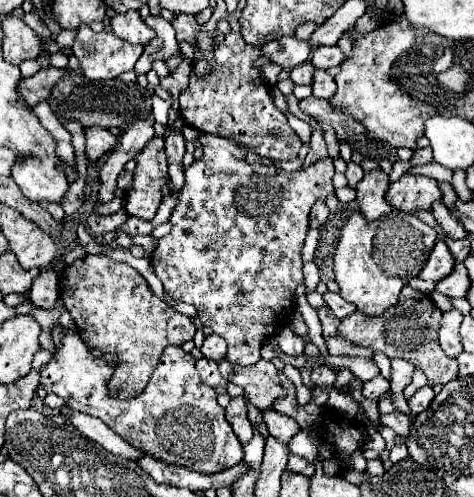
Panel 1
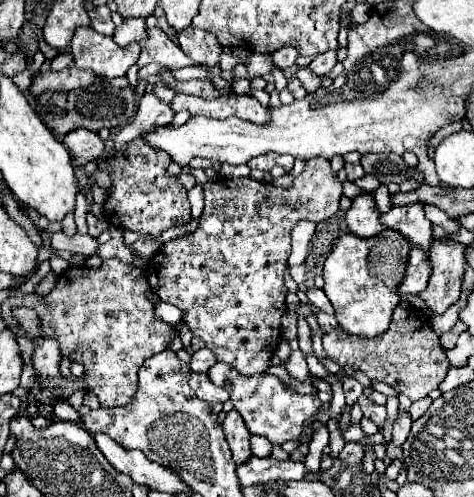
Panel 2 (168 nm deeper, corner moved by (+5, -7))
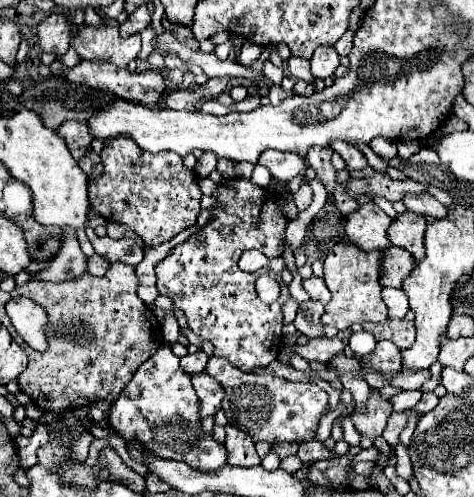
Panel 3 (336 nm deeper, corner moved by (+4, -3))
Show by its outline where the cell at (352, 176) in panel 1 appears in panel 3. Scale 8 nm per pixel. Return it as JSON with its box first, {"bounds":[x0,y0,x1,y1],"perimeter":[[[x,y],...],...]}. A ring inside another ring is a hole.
{"bounds":[330,139,368,169],"perimeter":[[[334,139],[334,143],[330,143],[330,147],[346,161],[348,169],[364,169],[368,165],[366,157],[350,143],[342,143],[340,139]]]}

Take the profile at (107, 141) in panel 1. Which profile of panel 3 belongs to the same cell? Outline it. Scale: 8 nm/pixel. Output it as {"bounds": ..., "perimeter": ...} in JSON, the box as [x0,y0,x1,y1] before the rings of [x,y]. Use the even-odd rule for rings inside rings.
{"bounds":[56,121,94,159],"perimeter":[[[66,121],[60,125],[60,129],[56,133],[66,141],[74,159],[80,159],[82,155],[86,155],[86,149],[90,147],[90,143],[94,139],[88,131],[88,125],[80,123],[80,121]]]}

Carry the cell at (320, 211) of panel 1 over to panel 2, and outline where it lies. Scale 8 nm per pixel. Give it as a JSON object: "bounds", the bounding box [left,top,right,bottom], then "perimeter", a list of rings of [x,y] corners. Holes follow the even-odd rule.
{"bounds":[289,221,315,265],"perimeter":[[[301,221],[293,227],[293,251],[289,255],[289,265],[301,265],[307,255],[307,245],[315,233],[315,223],[313,221]]]}

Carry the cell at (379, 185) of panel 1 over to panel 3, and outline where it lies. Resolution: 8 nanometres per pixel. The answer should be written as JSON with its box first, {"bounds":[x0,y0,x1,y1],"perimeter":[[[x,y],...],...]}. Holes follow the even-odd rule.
{"bounds":[346,203,392,251],"perimeter":[[[366,203],[356,213],[348,215],[346,221],[346,235],[348,239],[364,249],[364,251],[376,251],[376,249],[388,249],[388,227],[392,219],[376,205]]]}

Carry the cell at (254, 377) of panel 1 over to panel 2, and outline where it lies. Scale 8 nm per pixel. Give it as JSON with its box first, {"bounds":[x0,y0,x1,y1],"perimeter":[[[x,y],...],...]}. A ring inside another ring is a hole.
{"bounds":[209,363,319,443],"perimeter":[[[215,363],[209,369],[209,379],[217,387],[225,387],[231,393],[233,407],[241,413],[247,429],[253,435],[265,435],[271,443],[285,443],[289,439],[295,439],[301,435],[301,425],[307,417],[311,417],[319,407],[319,397],[313,395],[299,395],[295,391],[289,391],[275,375],[261,373],[261,375],[241,375],[227,363]]]}

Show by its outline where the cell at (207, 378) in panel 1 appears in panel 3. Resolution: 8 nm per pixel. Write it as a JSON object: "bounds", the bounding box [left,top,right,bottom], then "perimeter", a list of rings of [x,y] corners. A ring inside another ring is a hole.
{"bounds":[192,373,224,417],"perimeter":[[[206,373],[192,375],[192,385],[200,399],[200,417],[216,415],[220,411],[222,399],[224,399],[222,387],[218,383],[214,383],[214,379],[210,379],[210,375],[206,375]]]}

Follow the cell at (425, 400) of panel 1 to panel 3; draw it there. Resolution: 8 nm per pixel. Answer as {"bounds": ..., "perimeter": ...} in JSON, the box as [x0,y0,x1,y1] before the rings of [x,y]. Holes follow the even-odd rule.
{"bounds":[414,393,438,415],"perimeter":[[[422,393],[422,399],[418,401],[418,405],[416,405],[414,409],[416,409],[420,415],[424,415],[424,413],[432,411],[436,405],[438,405],[438,397],[436,397],[434,393]]]}

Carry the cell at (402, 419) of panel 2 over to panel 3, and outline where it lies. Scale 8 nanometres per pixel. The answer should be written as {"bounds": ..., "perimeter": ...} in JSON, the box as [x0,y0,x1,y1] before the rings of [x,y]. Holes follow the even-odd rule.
{"bounds":[394,443,414,481],"perimeter":[[[402,443],[396,445],[396,451],[394,455],[398,457],[398,465],[396,465],[396,473],[404,479],[404,481],[414,481],[414,473],[412,473],[412,463],[410,463],[410,457],[408,457],[408,451],[404,449]]]}

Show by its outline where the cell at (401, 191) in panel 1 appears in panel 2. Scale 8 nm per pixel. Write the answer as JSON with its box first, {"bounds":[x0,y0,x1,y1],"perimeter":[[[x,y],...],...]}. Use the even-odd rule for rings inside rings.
{"bounds":[381,203,433,251],"perimeter":[[[423,203],[391,205],[391,209],[381,215],[381,221],[387,227],[403,233],[413,245],[419,245],[425,251],[431,247],[433,225],[423,215]]]}

